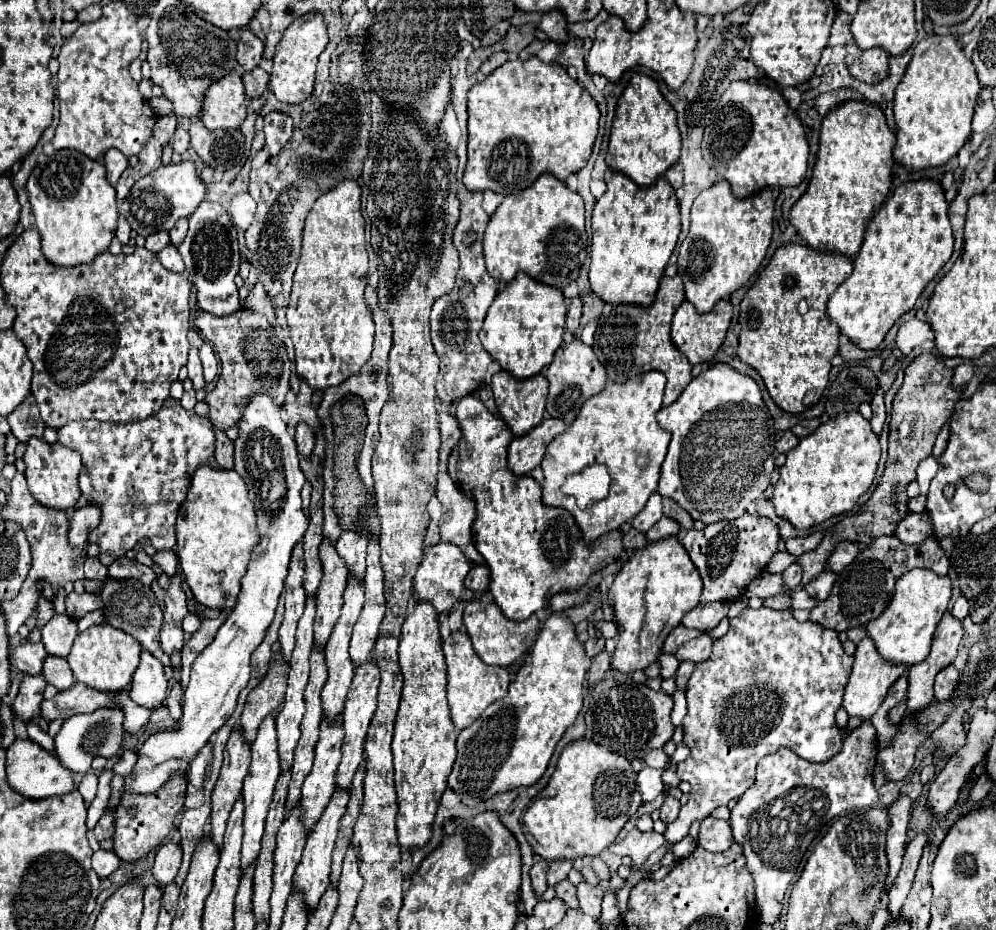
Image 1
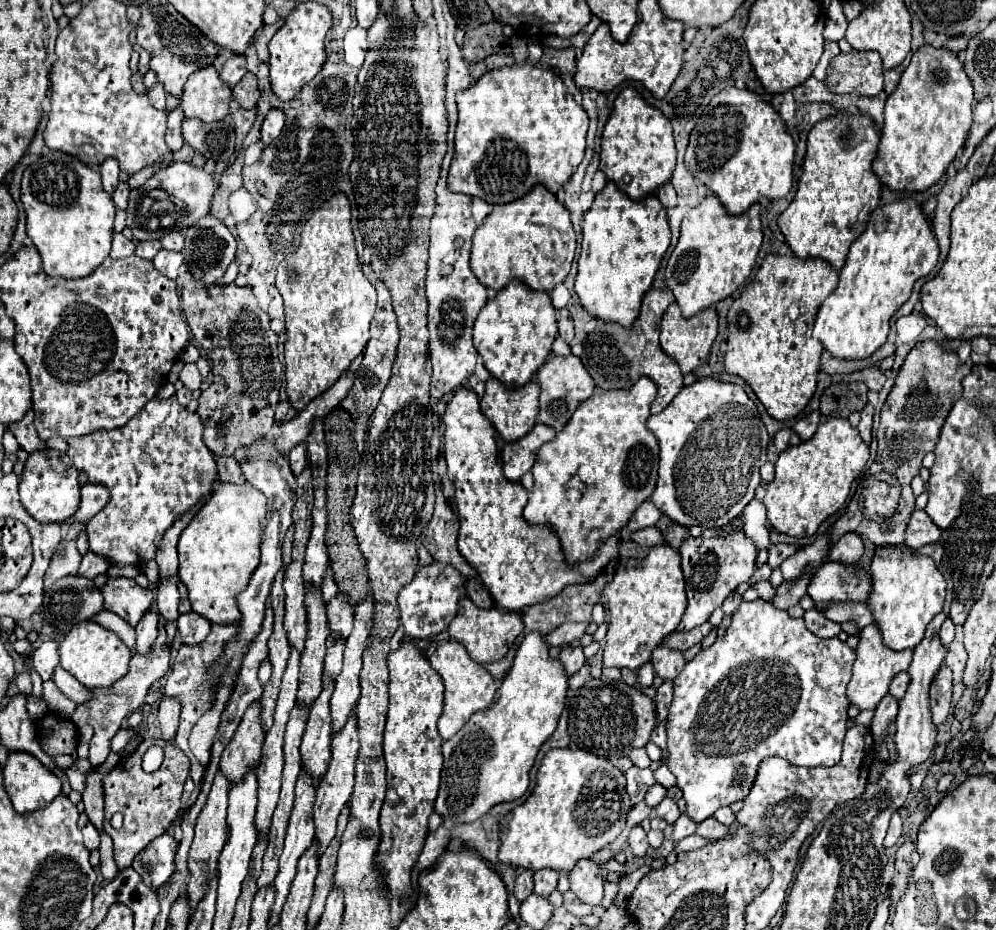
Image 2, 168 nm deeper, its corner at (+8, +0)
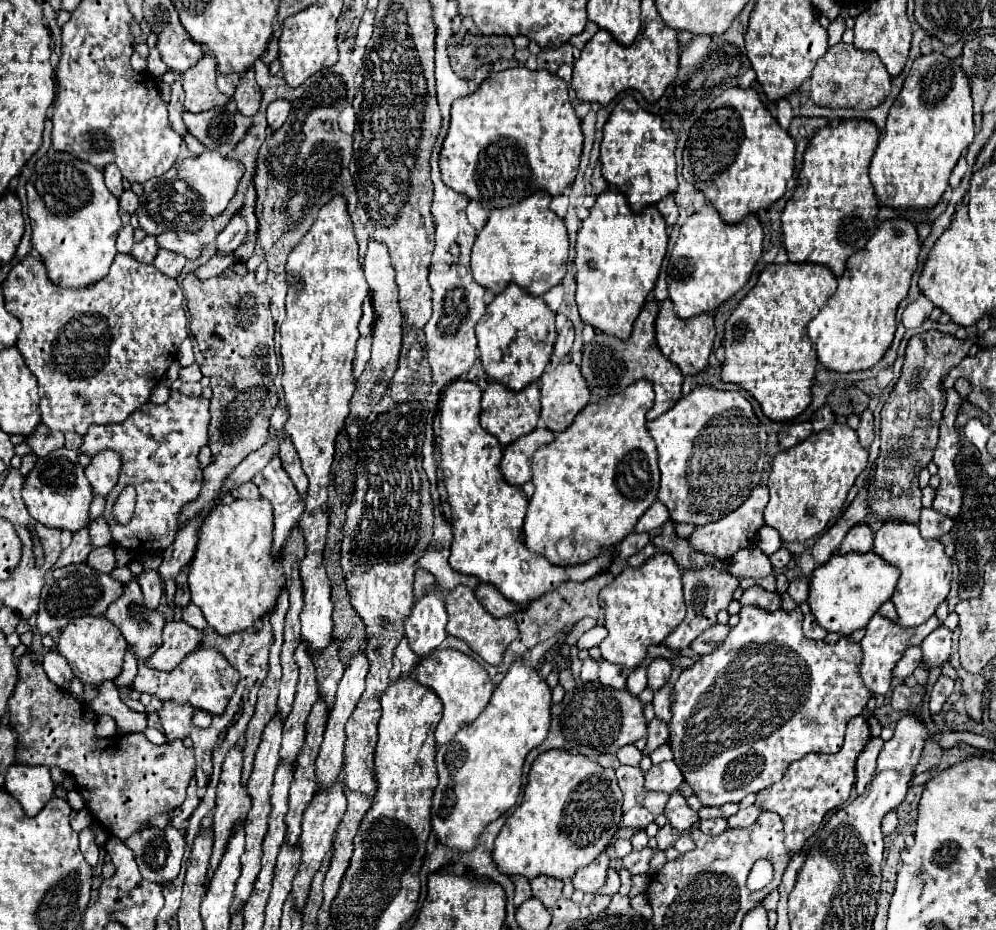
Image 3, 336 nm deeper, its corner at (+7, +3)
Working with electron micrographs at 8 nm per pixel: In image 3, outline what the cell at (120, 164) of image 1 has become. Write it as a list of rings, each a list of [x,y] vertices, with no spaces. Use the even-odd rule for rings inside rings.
[[[107,165],[105,167],[105,185],[109,187],[109,191],[115,197],[121,197],[123,193],[123,185],[121,185],[121,171],[115,165]]]

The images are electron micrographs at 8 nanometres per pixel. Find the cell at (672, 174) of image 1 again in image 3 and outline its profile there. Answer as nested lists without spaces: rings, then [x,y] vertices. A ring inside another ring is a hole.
[[[667,195],[665,199],[661,199],[657,203],[657,209],[663,215],[663,219],[667,221],[667,225],[673,227],[677,223],[677,207],[675,207],[675,201],[673,201],[673,195]]]

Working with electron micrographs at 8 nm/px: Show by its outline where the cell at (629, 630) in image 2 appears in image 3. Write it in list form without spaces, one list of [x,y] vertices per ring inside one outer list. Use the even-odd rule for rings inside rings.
[[[655,553],[641,567],[625,567],[611,585],[599,593],[605,613],[607,637],[599,649],[605,661],[635,669],[647,655],[649,645],[659,645],[683,621],[686,603],[681,591],[681,569],[669,553]]]

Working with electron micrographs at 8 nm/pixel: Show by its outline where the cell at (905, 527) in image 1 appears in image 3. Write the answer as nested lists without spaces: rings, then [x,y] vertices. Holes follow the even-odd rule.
[[[923,509],[921,511],[919,529],[921,529],[921,535],[925,539],[943,537],[945,533],[951,531],[951,525],[953,525],[953,519],[947,517],[947,515],[943,515],[943,513],[937,513],[935,509]]]

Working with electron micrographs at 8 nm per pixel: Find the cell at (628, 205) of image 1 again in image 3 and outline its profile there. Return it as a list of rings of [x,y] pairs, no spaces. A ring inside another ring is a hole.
[[[609,187],[601,193],[591,207],[591,215],[583,221],[577,233],[575,245],[575,269],[577,269],[577,305],[585,325],[591,325],[599,333],[615,335],[617,339],[629,339],[633,323],[647,301],[647,295],[653,291],[663,257],[667,251],[667,233],[663,217],[657,207],[645,207],[641,213],[633,213],[621,191]]]

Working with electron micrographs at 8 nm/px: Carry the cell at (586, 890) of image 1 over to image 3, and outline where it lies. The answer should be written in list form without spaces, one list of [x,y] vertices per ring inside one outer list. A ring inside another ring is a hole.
[[[601,853],[591,865],[581,867],[575,877],[573,877],[573,885],[575,889],[583,891],[583,893],[595,893],[603,887],[605,877],[607,877],[607,869],[609,869],[609,855]]]

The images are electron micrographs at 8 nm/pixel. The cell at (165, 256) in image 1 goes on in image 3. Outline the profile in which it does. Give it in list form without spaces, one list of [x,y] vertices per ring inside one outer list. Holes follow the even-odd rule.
[[[159,249],[153,265],[167,277],[177,277],[185,265],[185,257],[173,253],[173,251],[167,251],[167,249]]]

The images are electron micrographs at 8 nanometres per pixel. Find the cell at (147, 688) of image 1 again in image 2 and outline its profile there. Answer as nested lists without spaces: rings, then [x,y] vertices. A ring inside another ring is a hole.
[[[146,610],[142,616],[140,624],[134,628],[136,630],[136,654],[148,654],[154,640],[156,640],[156,630],[158,626],[158,614],[154,610]]]

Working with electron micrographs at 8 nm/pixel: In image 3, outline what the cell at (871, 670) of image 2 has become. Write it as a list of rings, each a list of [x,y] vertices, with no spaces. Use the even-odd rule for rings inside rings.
[[[875,613],[867,625],[867,633],[861,639],[861,647],[863,647],[863,665],[861,665],[861,677],[863,683],[871,689],[871,693],[879,693],[885,695],[891,687],[891,679],[893,679],[893,669],[897,665],[897,661],[901,659],[903,651],[905,651],[905,639],[909,641],[909,645],[921,645],[921,641],[939,627],[939,619],[933,615],[927,623],[919,625],[919,627],[911,627],[911,631],[903,631],[903,627],[897,627],[897,623],[885,619],[883,615]]]

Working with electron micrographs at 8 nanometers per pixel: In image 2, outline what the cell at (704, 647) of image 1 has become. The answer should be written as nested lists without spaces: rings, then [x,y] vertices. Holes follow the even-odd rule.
[[[658,646],[652,654],[652,660],[654,664],[654,670],[660,678],[664,680],[672,680],[676,678],[682,668],[686,666],[686,658],[684,658],[684,652],[682,650],[676,650],[676,648],[668,648],[668,646]]]

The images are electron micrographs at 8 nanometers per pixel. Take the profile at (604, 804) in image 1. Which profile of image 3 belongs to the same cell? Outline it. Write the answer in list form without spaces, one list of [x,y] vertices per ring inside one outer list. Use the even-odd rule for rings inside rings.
[[[563,749],[545,751],[533,761],[529,769],[521,805],[513,811],[513,815],[509,815],[499,837],[495,839],[493,861],[499,871],[509,877],[521,875],[529,881],[539,875],[553,879],[571,879],[579,867],[593,863],[597,855],[611,845],[621,819],[621,803],[623,793],[617,785],[613,769],[603,769],[595,761],[583,755],[567,753]]]

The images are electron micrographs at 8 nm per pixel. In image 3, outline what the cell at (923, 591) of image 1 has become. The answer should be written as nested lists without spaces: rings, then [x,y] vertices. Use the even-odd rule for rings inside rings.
[[[887,519],[883,527],[875,533],[873,551],[883,557],[887,563],[901,569],[901,577],[897,581],[897,589],[891,597],[895,609],[899,613],[901,627],[915,627],[925,623],[939,603],[943,603],[949,595],[951,587],[951,559],[945,555],[945,547],[939,539],[923,539],[919,535],[919,527],[905,523],[901,519]]]

